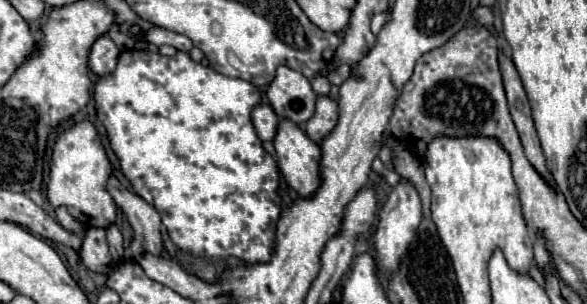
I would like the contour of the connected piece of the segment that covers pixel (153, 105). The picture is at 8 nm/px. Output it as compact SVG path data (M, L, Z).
M125 50L119 56L115 72L101 76L101 80L97 80L97 84L95 84L97 118L101 120L101 124L107 130L109 144L121 162L121 172L131 182L133 190L159 212L161 222L165 224L173 244L193 256L235 258L243 264L261 264L261 262L271 260L271 252L275 250L275 224L279 220L279 212L283 212L283 200L279 196L277 162L273 160L271 154L267 154L263 150L263 144L261 144L261 140L253 128L253 122L251 122L251 112L259 102L261 102L261 94L251 82L241 80L241 78L229 78L229 76L215 72L209 66L197 64L189 58L187 52L177 52L175 56L161 56L161 54L149 52L149 50Z

